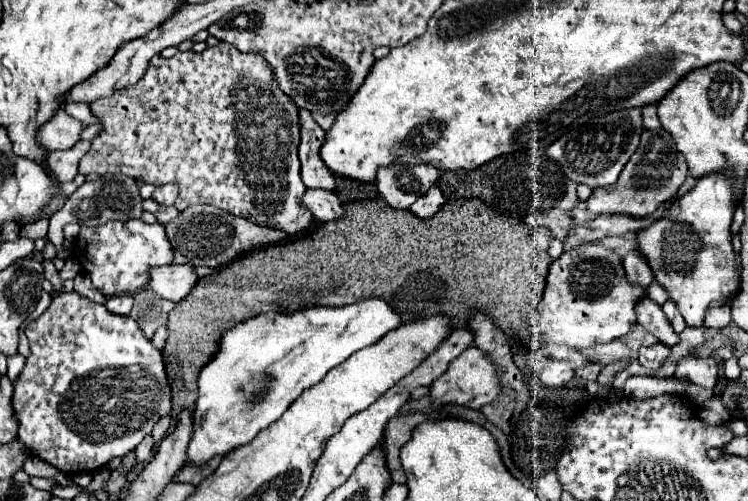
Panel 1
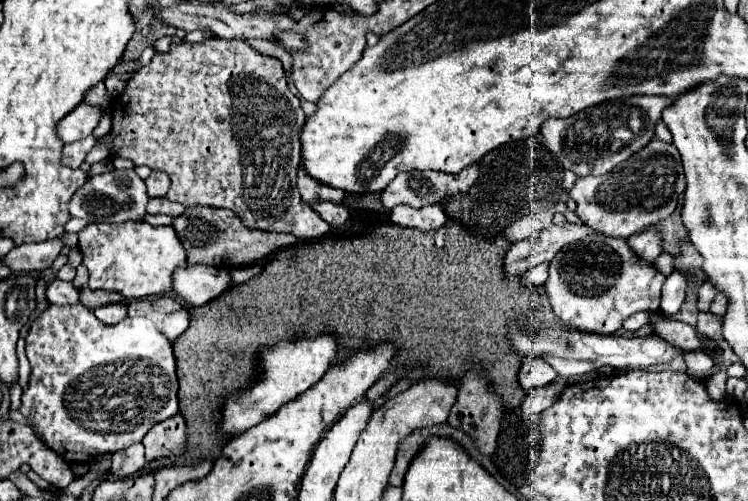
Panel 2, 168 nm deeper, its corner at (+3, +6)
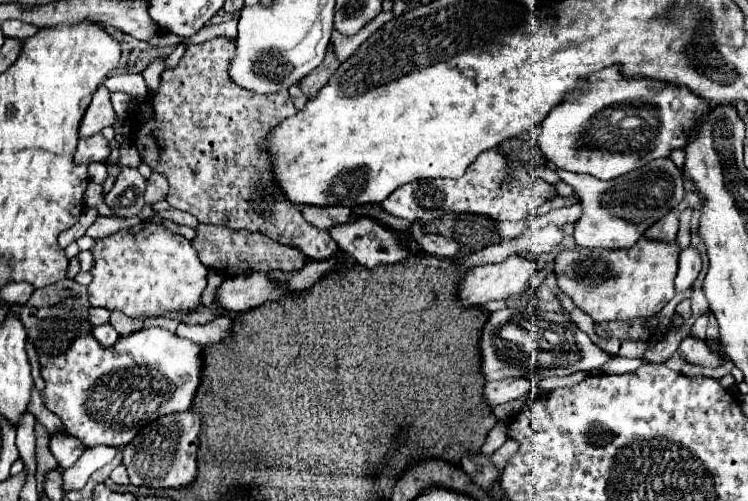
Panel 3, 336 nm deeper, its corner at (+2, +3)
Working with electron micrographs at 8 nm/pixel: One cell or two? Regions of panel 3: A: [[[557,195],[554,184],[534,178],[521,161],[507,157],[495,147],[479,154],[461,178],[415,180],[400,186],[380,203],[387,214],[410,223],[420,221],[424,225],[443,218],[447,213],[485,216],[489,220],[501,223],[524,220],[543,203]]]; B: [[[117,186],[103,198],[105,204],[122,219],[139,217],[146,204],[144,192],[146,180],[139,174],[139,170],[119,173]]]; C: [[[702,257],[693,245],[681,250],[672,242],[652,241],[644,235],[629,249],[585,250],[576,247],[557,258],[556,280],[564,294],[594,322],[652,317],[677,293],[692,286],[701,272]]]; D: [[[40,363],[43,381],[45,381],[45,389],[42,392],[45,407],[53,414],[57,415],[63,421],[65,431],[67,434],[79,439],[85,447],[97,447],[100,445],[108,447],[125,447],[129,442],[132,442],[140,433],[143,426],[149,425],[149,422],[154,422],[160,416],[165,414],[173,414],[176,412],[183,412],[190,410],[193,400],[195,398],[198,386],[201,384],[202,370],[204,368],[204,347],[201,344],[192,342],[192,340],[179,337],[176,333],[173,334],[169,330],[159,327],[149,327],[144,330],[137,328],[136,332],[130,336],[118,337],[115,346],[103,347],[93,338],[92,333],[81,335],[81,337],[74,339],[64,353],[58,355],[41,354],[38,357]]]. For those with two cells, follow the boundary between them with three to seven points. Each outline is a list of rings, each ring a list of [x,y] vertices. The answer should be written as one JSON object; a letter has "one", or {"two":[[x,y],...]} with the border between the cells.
{"A":"one","B":"one","C":{"two":[[681,250],[678,253],[677,271],[673,278],[673,288],[676,291]]},"D":"one"}

